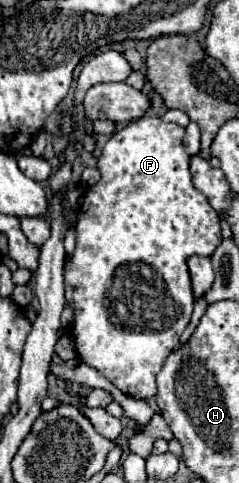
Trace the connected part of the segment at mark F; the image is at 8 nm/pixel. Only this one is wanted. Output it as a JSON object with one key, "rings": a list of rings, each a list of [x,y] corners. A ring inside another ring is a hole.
{"rings":[[[143,116],[135,122],[129,122],[125,128],[117,130],[111,136],[111,140],[105,144],[103,154],[97,160],[97,170],[101,172],[101,180],[95,186],[91,186],[83,196],[83,202],[81,202],[79,212],[77,212],[77,224],[75,224],[77,246],[75,246],[73,256],[65,262],[65,298],[75,308],[75,322],[73,322],[71,334],[73,334],[73,340],[75,340],[77,356],[79,356],[81,362],[95,368],[101,376],[105,376],[123,394],[129,394],[133,398],[143,398],[145,400],[145,398],[151,398],[151,396],[157,394],[155,376],[163,368],[165,358],[179,346],[179,336],[183,334],[183,330],[187,328],[187,324],[191,320],[191,310],[193,310],[193,304],[195,304],[195,296],[191,292],[187,258],[191,258],[191,256],[211,256],[221,242],[219,216],[213,210],[213,206],[209,204],[207,196],[201,194],[193,186],[191,172],[189,172],[189,160],[191,160],[191,156],[187,154],[187,150],[183,146],[183,128],[177,126],[177,124],[167,124],[161,118]]]}

